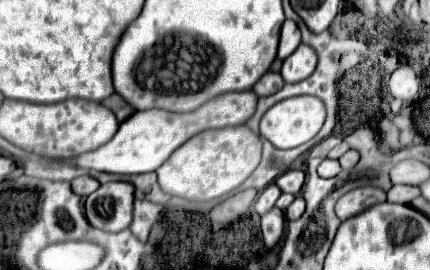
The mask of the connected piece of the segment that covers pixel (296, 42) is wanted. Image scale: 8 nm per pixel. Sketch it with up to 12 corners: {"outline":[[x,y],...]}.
{"outline":[[287,19],[281,29],[277,57],[289,57],[301,45],[295,21]]}

